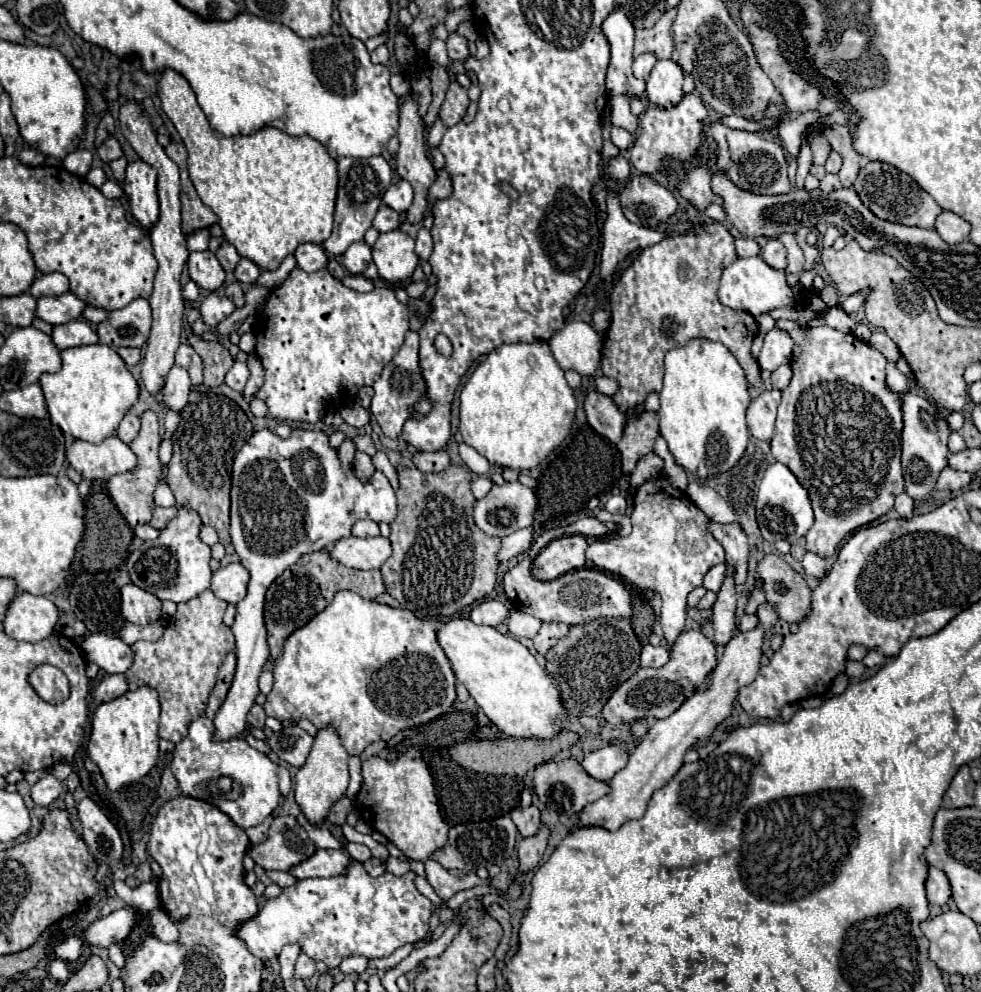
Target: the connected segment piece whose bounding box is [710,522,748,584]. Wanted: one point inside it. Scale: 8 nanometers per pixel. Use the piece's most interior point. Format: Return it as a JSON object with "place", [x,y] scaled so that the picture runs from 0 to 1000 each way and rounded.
{"place":[745,540]}

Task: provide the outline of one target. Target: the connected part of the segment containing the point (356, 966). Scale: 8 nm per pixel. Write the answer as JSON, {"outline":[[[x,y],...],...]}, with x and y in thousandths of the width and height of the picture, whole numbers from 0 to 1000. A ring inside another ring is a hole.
{"outline":[[[355,964],[355,966],[349,966],[349,972],[347,972],[347,978],[351,982],[369,982],[375,974],[375,968],[371,964]]]}

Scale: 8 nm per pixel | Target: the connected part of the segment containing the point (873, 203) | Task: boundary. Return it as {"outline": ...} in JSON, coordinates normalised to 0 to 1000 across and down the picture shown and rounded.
{"outline":[[[881,163],[881,167],[875,173],[875,179],[871,183],[871,192],[875,194],[877,202],[885,212],[905,224],[919,226],[919,228],[936,228],[936,230],[952,230],[954,218],[960,214],[960,210],[952,204],[952,200],[942,194],[926,175],[915,171],[909,165],[903,163]]]}

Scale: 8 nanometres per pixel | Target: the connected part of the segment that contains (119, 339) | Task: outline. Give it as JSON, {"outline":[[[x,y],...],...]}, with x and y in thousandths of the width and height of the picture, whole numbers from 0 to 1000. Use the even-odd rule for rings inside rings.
{"outline":[[[141,300],[130,308],[112,315],[110,321],[98,329],[98,337],[102,341],[102,347],[108,347],[116,353],[122,349],[143,351],[151,343],[153,327],[155,327],[153,306],[151,302]]]}

